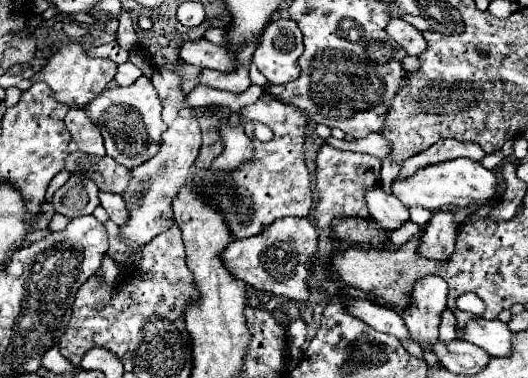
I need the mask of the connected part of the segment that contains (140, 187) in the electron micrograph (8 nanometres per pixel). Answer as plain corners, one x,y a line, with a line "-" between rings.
171,68
155,70
151,82
161,98
163,122
169,126
169,130
163,134
163,144
159,154
153,156
149,162
141,164
139,168
131,170
131,182
123,192
131,218
125,226
121,226
121,234
127,238
129,244
139,248
151,242
157,234
161,234
173,224
171,200
177,194
177,190
191,178
191,168
201,148
201,128
195,116
195,108
189,106
187,94
181,88
183,76

